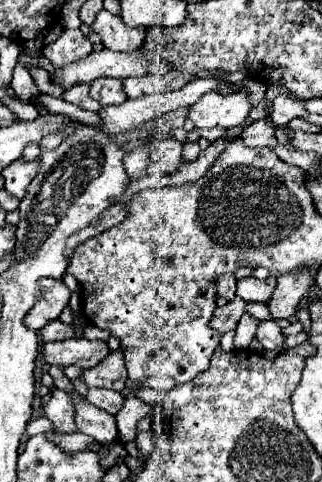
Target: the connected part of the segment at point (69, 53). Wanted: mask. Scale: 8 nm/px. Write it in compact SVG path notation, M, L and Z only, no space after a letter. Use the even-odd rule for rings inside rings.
M64 30L56 42L44 46L44 56L50 58L56 68L78 62L92 51L92 42L80 30Z

